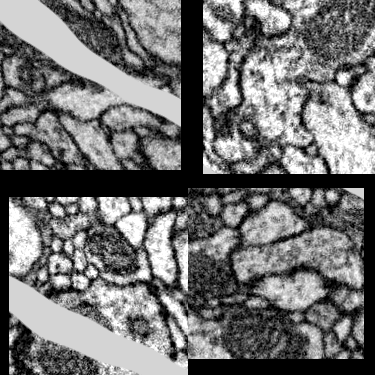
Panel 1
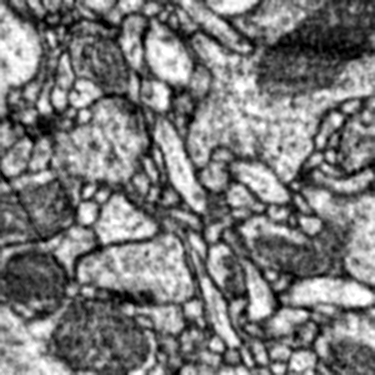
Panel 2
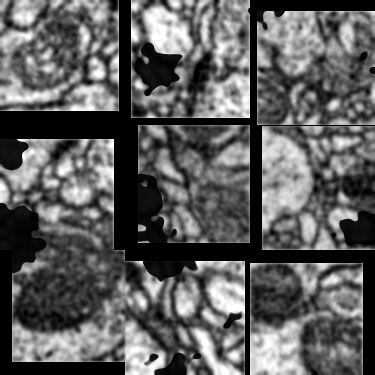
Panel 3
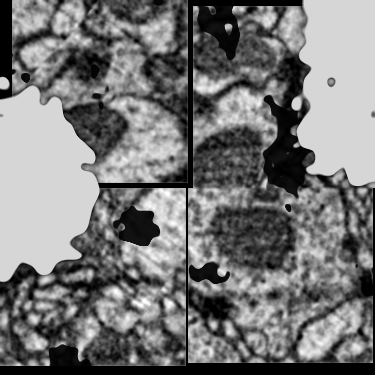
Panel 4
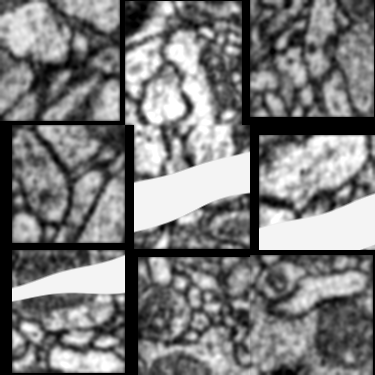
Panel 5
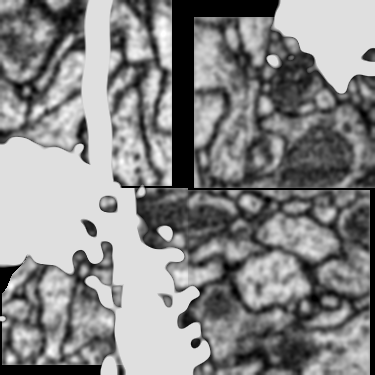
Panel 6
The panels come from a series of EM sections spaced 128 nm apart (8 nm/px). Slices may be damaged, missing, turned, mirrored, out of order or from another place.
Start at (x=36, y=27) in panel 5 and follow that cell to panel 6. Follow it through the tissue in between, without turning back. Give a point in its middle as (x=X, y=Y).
(x=278, y=277)

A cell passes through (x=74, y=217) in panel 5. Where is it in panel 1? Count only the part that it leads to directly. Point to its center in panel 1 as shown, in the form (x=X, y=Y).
(x=273, y=21)

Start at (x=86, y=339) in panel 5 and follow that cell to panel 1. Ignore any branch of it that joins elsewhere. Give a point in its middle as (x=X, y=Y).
(x=256, y=202)

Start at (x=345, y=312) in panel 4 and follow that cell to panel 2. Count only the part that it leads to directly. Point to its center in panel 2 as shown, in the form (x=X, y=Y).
(x=262, y=182)

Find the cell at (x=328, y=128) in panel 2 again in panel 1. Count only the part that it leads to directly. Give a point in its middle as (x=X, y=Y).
(x=343, y=78)

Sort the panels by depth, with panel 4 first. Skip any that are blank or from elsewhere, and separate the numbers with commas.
4, 3, 2, 1, 6, 5

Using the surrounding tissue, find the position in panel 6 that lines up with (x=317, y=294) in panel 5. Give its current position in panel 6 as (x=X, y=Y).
(x=195, y=271)

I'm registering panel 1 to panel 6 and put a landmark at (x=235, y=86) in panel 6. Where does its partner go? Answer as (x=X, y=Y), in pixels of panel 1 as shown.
(x=176, y=254)

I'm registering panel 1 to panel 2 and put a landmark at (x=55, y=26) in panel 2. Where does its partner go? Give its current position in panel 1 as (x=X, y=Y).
(x=67, y=216)

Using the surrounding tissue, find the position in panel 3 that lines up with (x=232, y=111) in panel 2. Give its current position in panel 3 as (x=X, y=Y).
(x=238, y=104)

